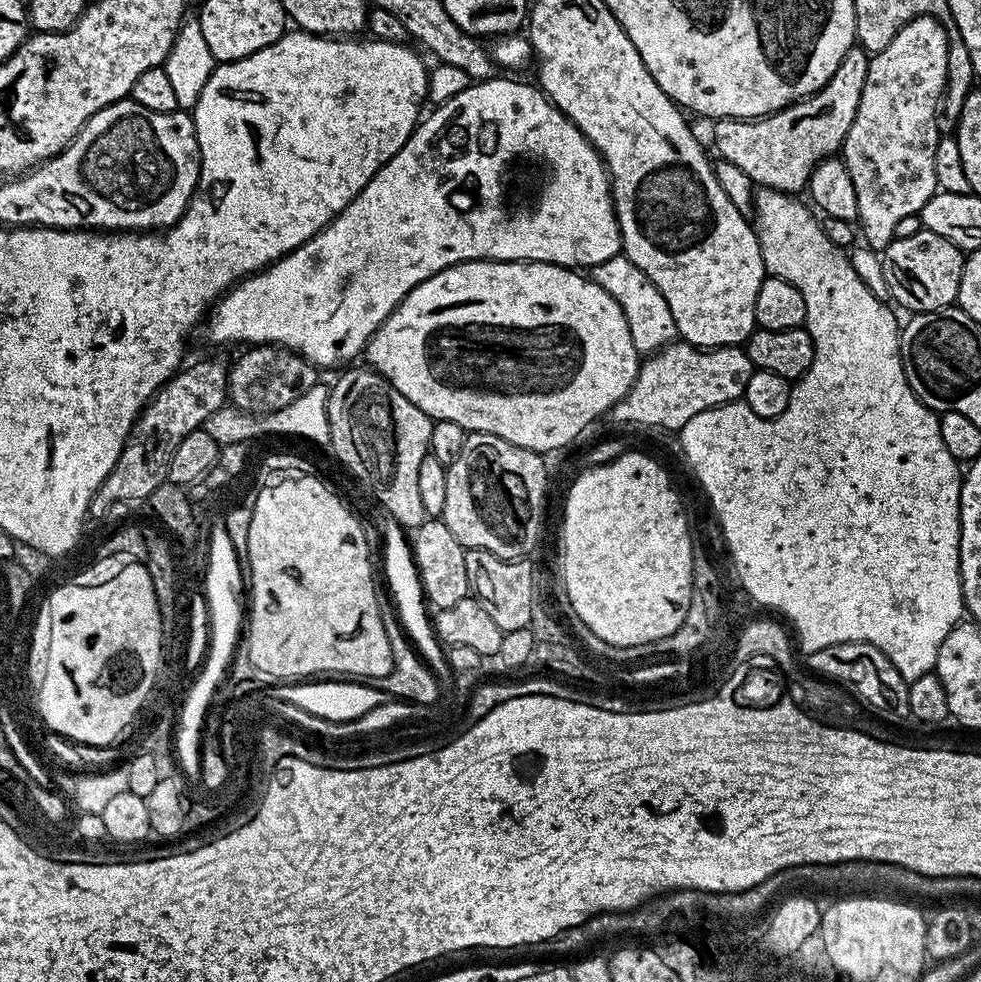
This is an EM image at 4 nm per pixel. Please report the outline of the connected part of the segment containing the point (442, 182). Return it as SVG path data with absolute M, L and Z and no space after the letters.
M493 78L469 83L462 94L454 94L450 102L435 105L432 113L425 115L417 123L412 137L404 143L402 150L394 154L370 178L370 182L354 199L342 209L339 216L325 226L316 236L309 238L301 248L295 248L290 254L281 256L274 264L268 265L262 272L245 276L235 286L228 289L215 301L207 317L208 336L216 344L240 344L255 346L257 344L275 344L282 348L291 348L305 356L317 369L332 368L343 360L352 360L363 353L368 341L382 326L382 322L393 310L426 278L438 274L444 268L461 264L467 260L526 260L541 264L563 264L565 266L591 266L606 262L606 258L621 255L620 227L616 221L616 210L612 200L612 185L599 152L556 107L548 101L539 87L519 84L516 80Z

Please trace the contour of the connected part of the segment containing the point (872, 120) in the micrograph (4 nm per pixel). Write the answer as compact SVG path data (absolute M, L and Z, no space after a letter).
M919 16L904 24L902 30L890 38L890 46L886 50L875 53L869 59L868 69L866 70L866 86L862 90L862 98L858 102L858 114L850 126L850 134L846 134L844 147L842 149L842 159L846 170L850 170L850 179L854 181L854 190L858 194L858 224L862 229L862 236L866 239L867 247L873 250L882 250L894 238L894 229L902 218L919 214L922 206L930 202L932 195L938 191L936 187L936 175L934 174L934 150L936 143L940 141L941 133L936 128L936 117L942 108L944 99L944 89L948 87L948 35L946 30L933 18L933 16Z

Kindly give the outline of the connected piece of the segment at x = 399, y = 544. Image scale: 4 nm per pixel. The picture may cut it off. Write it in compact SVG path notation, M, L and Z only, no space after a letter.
M386 514L381 515L381 517L380 524L383 530L381 530L381 533L384 551L386 550L386 578L388 580L386 584L389 593L397 606L405 631L415 644L417 651L420 652L425 663L432 669L433 675L443 680L444 677L449 676L450 669L443 647L435 637L430 618L426 616L426 601L423 597L423 588L419 572L416 569L416 561L412 557L411 545L407 540L405 531L396 521L391 520L391 517Z

